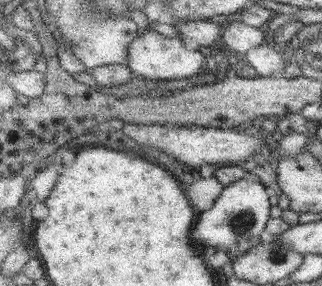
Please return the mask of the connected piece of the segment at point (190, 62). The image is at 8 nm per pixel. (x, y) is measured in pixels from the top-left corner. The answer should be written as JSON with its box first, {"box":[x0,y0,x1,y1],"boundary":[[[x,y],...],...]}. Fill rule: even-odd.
{"box":[126,30,205,82],"boundary":[[[145,30],[140,33],[128,48],[126,65],[134,76],[144,77],[148,82],[167,81],[195,76],[205,68],[205,56],[201,52],[187,50],[180,37],[169,38],[156,31]]]}

